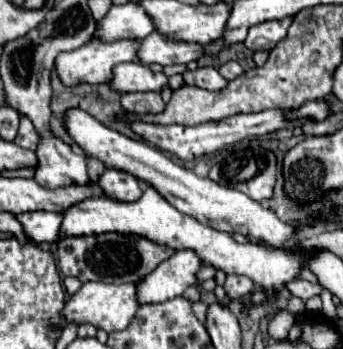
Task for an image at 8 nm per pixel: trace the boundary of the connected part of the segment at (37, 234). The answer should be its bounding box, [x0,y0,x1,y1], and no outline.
[16,211,64,243]

